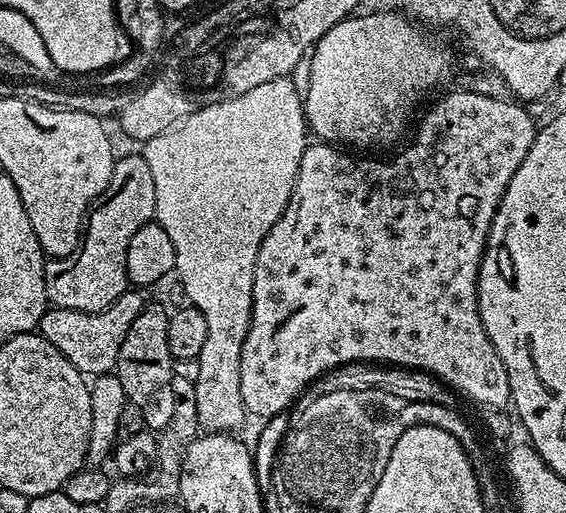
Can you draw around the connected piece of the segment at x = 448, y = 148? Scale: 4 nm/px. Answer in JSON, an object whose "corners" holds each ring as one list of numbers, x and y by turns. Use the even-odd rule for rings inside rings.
{"corners":[[457,90,440,98,423,115,414,142,403,153,396,154,391,165,365,169,346,154,349,152,333,144,307,144,300,159,288,207,284,207,284,215,280,215,280,219,272,223,272,231,264,235,264,243,260,243,260,251,256,255,256,271,252,279,252,319,240,351,240,399,244,399,247,414,254,416,255,413,261,419,269,419,285,413,293,406,290,404,297,397,303,396,307,386,317,381,323,373,337,365,347,365,353,361,425,369,427,373,433,373,435,377,446,382,461,396,463,393,464,396,479,401,479,406,505,410,511,404,508,371,504,371,504,363,500,363,500,355,496,355,496,347,492,347,492,339,488,339,488,331,484,331,484,323,480,319,478,272,492,219,500,207,500,199,504,191,508,191,508,183,512,183,516,167,524,163,524,155,528,155,528,147,532,147,534,142,534,123,536,121,529,108,517,100,490,99,485,95]]}

